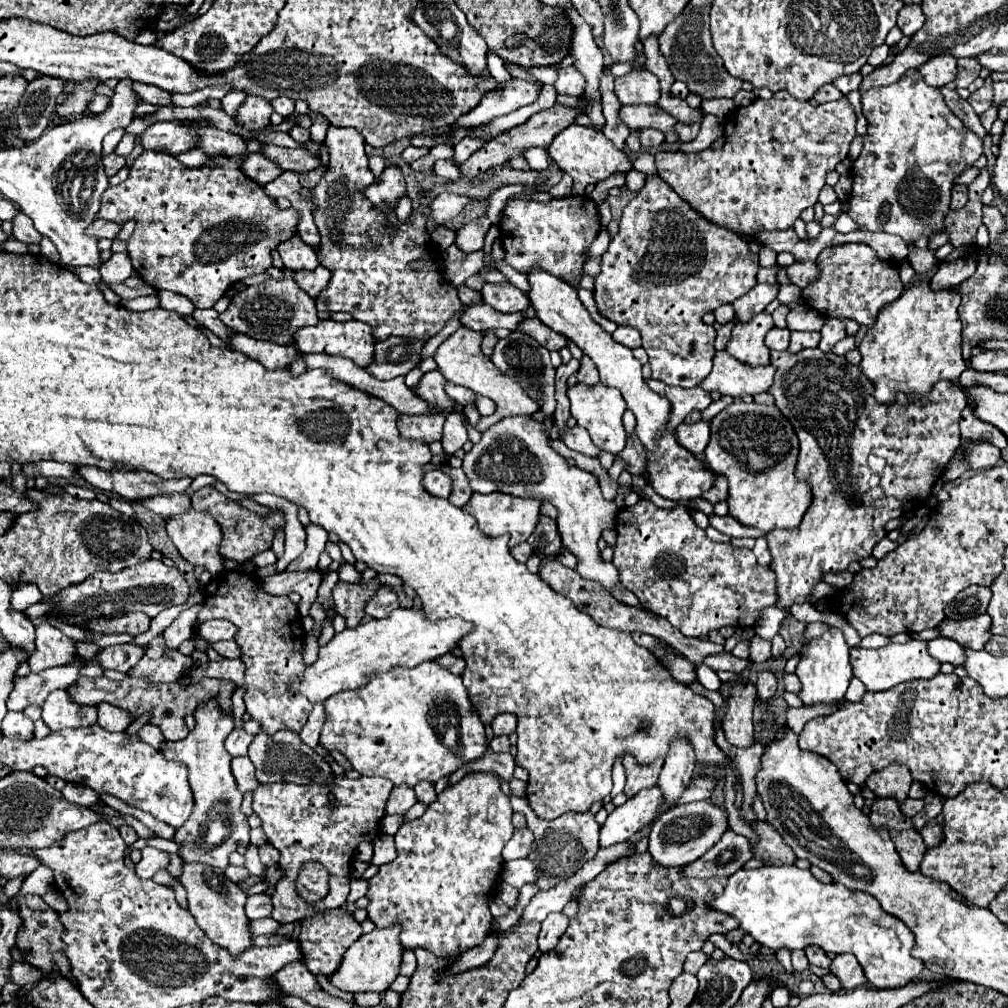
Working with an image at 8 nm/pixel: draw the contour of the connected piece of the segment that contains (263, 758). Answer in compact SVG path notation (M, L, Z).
M279 729L277 733L273 733L273 737L269 737L267 733L259 733L255 735L253 743L249 745L249 759L255 765L255 777L257 781L263 783L327 783L333 775L329 763L319 757L311 747L307 747L297 733L289 733L289 729Z

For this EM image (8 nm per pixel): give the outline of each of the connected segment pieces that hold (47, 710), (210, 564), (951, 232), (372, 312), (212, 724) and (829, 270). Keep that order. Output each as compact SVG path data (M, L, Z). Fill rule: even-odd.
M65 689L53 691L43 703L43 721L51 731L67 727L89 727L97 723L97 707L73 703Z
M189 509L165 519L165 523L167 535L171 537L183 559L193 565L205 567L211 575L225 569L223 559L217 553L223 533L209 513Z
M983 167L977 179L969 185L969 201L959 211L949 211L949 217L945 217L945 233L949 235L949 243L955 249L965 249L975 245L975 235L979 225L983 223L981 213L981 193L985 187L989 187L991 175L989 169Z
M329 127L325 145L329 147L331 161L321 177L321 181L315 185L313 191L313 219L319 231L319 249L317 249L317 261L321 267L331 271L329 285L317 295L317 315L319 319L329 319L337 311L351 313L355 319L365 321L373 327L373 335L383 341L387 335L405 335L415 339L431 339L435 333L439 333L445 323L461 309L461 301L457 297L457 289L453 289L443 273L441 255L433 257L433 243L429 241L427 233L427 215L421 211L413 211L407 221L401 221L395 211L385 209L385 205L373 205L367 197L363 197L363 191L373 185L375 177L367 165L367 155L363 151L365 143L363 137L349 127ZM423 259L425 265L415 269L411 263Z
M215 699L201 703L193 713L195 727L189 735L177 743L163 743L161 751L171 761L181 761L189 767L189 785L195 795L195 805L189 821L175 833L183 861L189 863L209 863L213 867L225 869L229 865L229 855L239 847L249 845L249 823L241 813L241 791L233 779L229 767L229 753L223 745L225 737L233 731L233 713L223 713ZM215 823L219 827L215 827ZM219 835L219 839L217 839Z
M863 243L827 247L817 257L817 265L821 267L821 277L803 289L803 301L823 317L851 319L859 325L871 327L881 305L895 301L905 289L899 279L899 271L891 263L879 259L877 253Z

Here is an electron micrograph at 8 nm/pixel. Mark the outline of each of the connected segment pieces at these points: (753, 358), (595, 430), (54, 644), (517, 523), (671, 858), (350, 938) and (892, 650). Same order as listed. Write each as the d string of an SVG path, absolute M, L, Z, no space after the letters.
M757 313L751 321L739 321L735 317L735 327L727 353L747 365L769 365L769 349L765 349L765 335L773 327L773 317L769 313Z
M575 383L567 389L567 397L571 401L571 415L577 419L577 425L585 427L593 439L593 443L603 449L609 451L613 455L621 453L621 449L625 449L625 429L621 423L621 417L625 413L625 401L621 397L621 391L615 387L607 387L603 383L597 385L587 385L587 383Z
M49 623L37 625L37 639L35 639L35 651L29 655L29 669L31 673L41 673L45 669L67 665L69 661L77 659L75 653L75 639L63 635L57 627Z
M473 493L471 501L463 507L465 513L473 515L481 527L483 533L487 535L505 535L509 533L511 539L509 539L509 547L515 547L523 541L527 541L527 537L535 531L537 523L539 523L539 517L541 517L541 501L533 501L533 499L521 499L521 497L513 497L513 495L507 495L507 493Z
M697 801L697 803L685 803L677 809L669 809L663 813L649 835L649 853L653 859L665 867L679 867L697 861L701 855L705 855L727 831L727 811L717 807L713 801Z
M329 909L329 911L319 911L311 917L301 919L301 933L299 933L299 945L301 953L305 959L305 965L311 969L313 975L325 975L325 973L335 973L337 965L341 963L341 957L345 949L349 949L351 943L355 943L363 935L361 923L355 921L347 909Z
M907 641L905 645L889 643L879 649L851 649L851 667L857 679L861 679L867 691L887 691L899 683L913 681L913 679L931 679L939 673L939 661L927 653L925 641Z

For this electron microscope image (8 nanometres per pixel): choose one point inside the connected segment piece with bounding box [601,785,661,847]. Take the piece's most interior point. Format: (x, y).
(641, 808)

